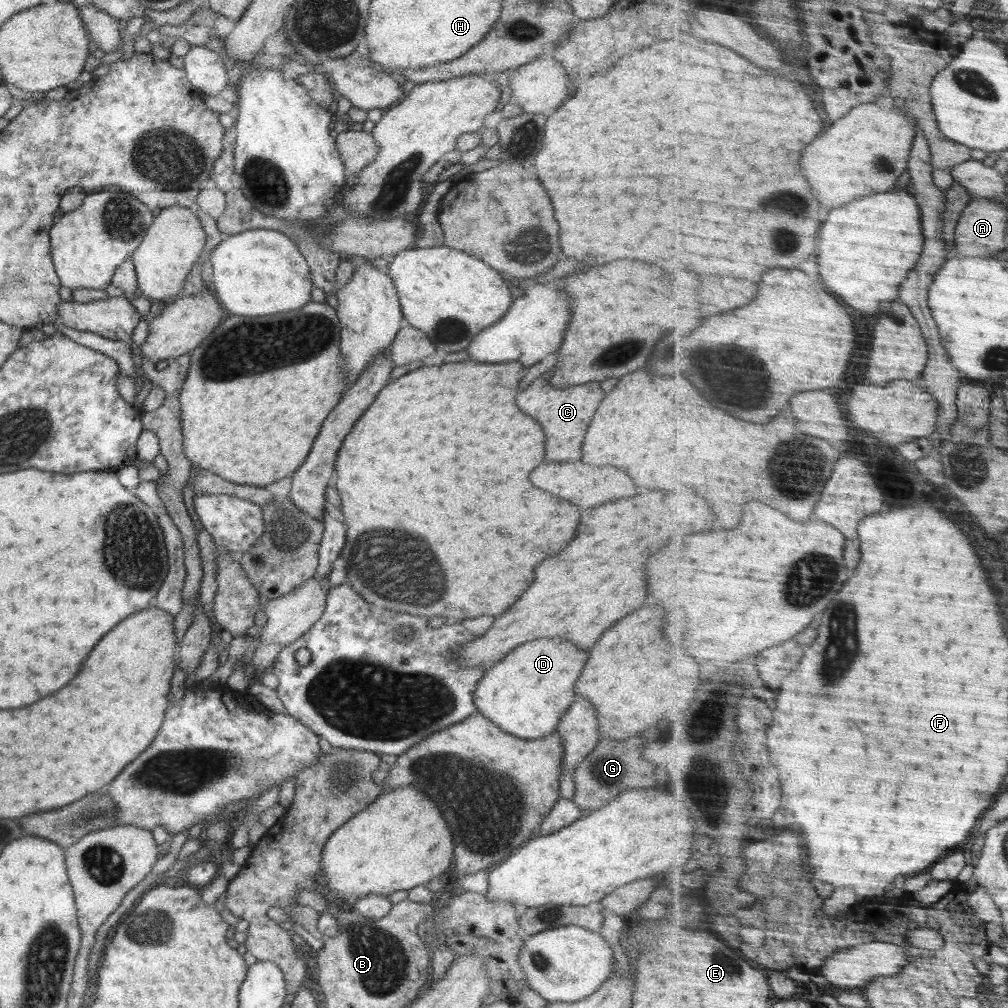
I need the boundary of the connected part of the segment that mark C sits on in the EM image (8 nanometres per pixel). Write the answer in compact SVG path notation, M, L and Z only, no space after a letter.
M550 374L540 376L536 382L532 382L528 388L518 392L516 404L520 410L524 410L528 416L532 416L540 426L544 428L546 434L546 460L550 462L576 462L582 454L582 440L584 434L598 408L598 404L604 398L604 392L599 382L594 382L598 386L596 390L580 390L580 388L568 388L568 390L556 390L548 382Z

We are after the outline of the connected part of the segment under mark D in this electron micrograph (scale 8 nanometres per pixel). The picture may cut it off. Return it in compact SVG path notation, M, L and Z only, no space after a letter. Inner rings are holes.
M542 638L514 648L501 662L487 669L474 693L477 712L505 733L523 739L552 734L574 700L574 684L584 668L586 654L572 642Z

